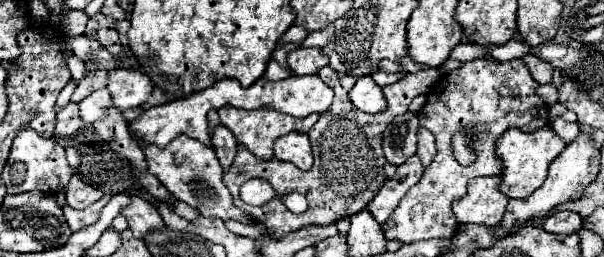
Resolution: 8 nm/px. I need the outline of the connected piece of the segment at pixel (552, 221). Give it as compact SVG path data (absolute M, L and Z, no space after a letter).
M557 211L541 225L549 233L577 233L581 229L581 217L571 211Z

